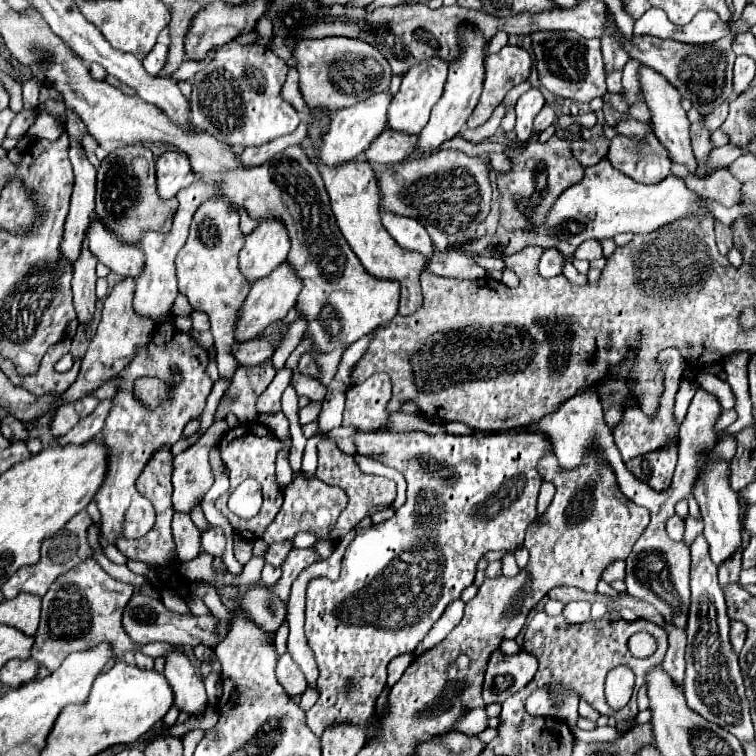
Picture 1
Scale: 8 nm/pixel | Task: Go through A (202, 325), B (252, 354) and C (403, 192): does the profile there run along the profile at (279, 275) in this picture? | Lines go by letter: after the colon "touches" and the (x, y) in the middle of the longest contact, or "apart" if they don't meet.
A: apart
B: touches (247, 341)
C: apart

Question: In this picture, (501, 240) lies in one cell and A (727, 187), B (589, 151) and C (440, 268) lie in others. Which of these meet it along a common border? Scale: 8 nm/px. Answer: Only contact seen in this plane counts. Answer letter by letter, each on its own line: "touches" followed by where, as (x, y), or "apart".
A: touches (691, 191)
B: touches (595, 163)
C: touches (462, 252)

